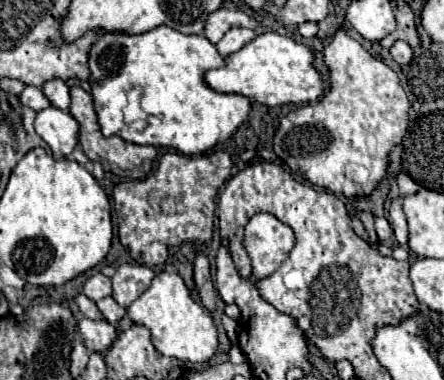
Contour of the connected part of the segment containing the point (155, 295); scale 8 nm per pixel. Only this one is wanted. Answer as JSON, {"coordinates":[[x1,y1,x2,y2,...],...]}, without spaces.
{"coordinates":[[169,272,157,274,157,278,149,286,149,290,145,290,127,308,127,314,135,324,143,324,151,330,153,346,163,356,171,356,171,358,185,360,185,362,189,360,193,364,207,364,217,352,219,342,217,342,215,320,203,306,199,306,191,298,187,286,179,274,169,274]]}

